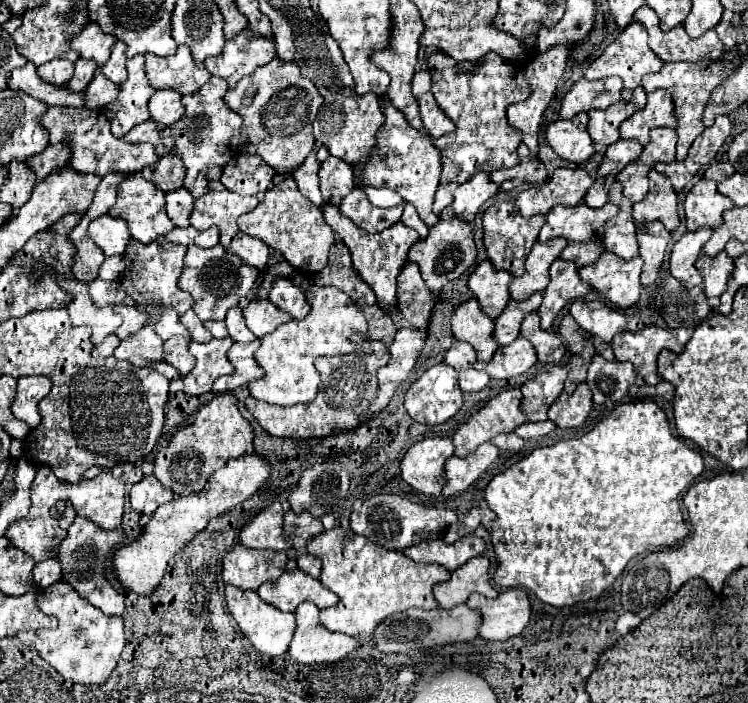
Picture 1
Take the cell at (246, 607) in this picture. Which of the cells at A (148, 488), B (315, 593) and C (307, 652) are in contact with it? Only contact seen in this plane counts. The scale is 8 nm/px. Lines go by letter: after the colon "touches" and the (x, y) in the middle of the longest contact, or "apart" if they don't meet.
A: apart
B: touches (271, 604)
C: touches (293, 632)

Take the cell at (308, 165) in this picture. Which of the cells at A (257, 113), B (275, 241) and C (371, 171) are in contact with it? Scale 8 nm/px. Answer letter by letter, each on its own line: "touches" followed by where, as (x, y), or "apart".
A: touches (303, 160)
B: touches (305, 195)
C: apart

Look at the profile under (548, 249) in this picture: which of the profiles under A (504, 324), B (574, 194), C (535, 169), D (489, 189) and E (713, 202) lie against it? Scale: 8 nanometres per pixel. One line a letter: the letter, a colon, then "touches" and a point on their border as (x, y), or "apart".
A: touches (527, 298)
B: apart
C: apart
D: apart
E: apart

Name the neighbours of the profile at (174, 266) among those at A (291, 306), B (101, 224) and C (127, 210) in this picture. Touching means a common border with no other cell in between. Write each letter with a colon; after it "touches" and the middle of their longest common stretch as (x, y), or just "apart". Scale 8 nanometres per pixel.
A: apart
B: touches (127, 246)
C: touches (146, 243)

